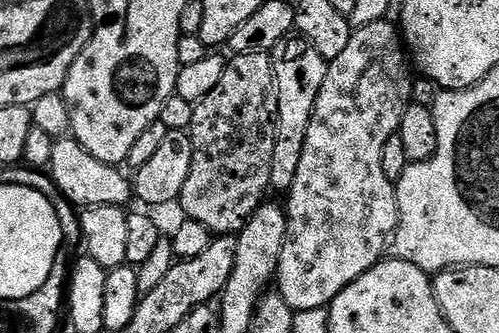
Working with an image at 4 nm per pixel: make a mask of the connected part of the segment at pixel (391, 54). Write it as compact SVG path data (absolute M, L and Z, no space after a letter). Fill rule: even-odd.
M382 19L375 23L354 28L351 35L351 43L347 43L347 48L343 55L339 55L335 60L329 62L329 70L323 79L323 87L319 87L319 95L313 104L311 111L311 127L307 127L307 143L303 143L303 156L299 158L299 167L295 171L295 183L287 194L287 212L289 222L287 223L287 239L283 243L283 255L279 255L279 267L275 278L275 289L281 292L281 297L290 310L302 313L312 309L323 309L328 307L359 275L363 275L371 267L375 267L378 261L386 256L391 245L391 238L397 232L397 220L399 219L399 207L397 206L397 190L394 182L383 175L383 147L387 144L387 139L397 136L397 128L403 119L403 111L411 103L413 95L414 78L409 77L411 65L407 60L407 50L403 44L403 38L396 24L392 25L392 20Z

